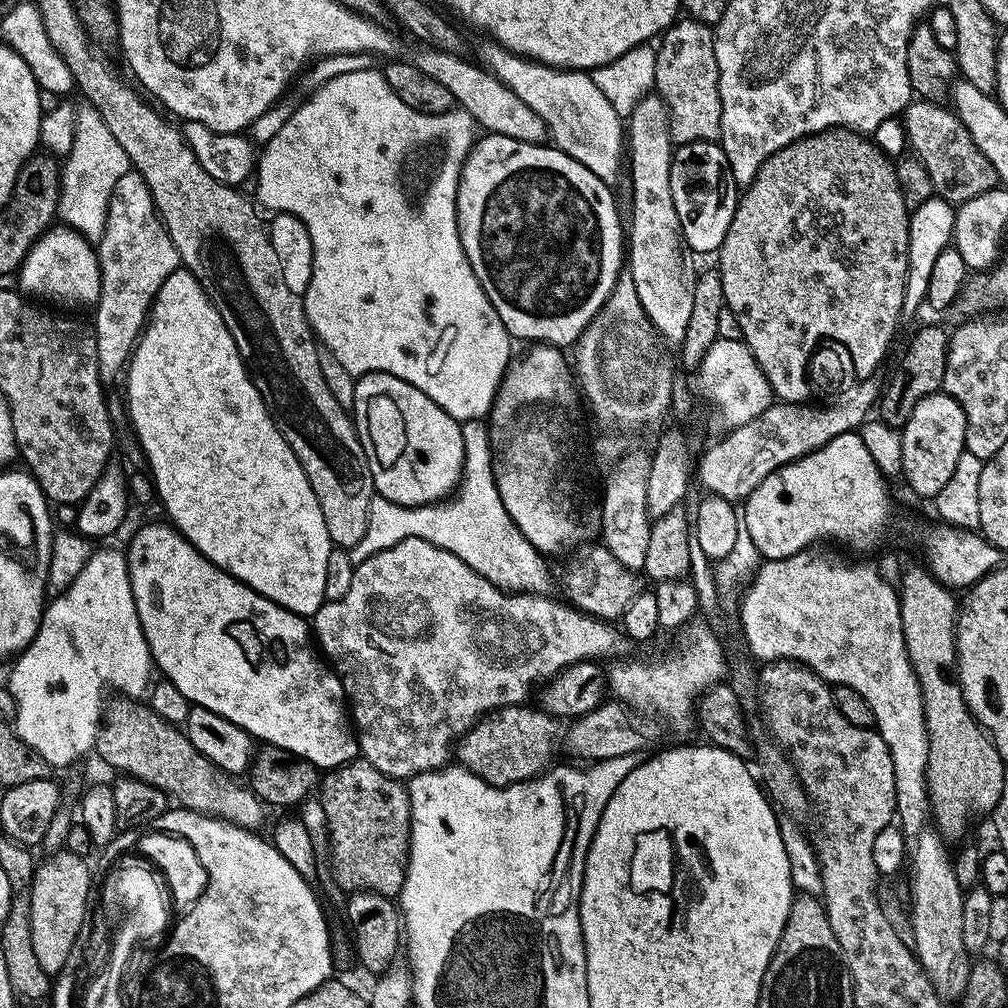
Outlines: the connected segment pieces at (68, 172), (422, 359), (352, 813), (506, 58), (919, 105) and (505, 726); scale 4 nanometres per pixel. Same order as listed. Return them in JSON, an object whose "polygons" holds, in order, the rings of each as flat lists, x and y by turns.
{"polygons":[[[87,102,81,103,76,113,76,137,74,150,63,161,60,173,60,210,58,220,65,228,70,228,93,246,99,245,106,234,106,222,110,214,110,202,118,182,133,171,126,150,122,150,118,138,110,134,110,126,102,122,102,114]],[[367,54,334,56,321,59,317,64,320,65,313,70,312,80,316,84,325,85,277,132,265,152,263,149,256,171,259,205,270,210,272,214,296,216,304,223,311,236,314,256,313,278,303,301,317,341,327,351,329,348,336,355,337,362,352,375,352,378,369,376,371,372,390,374,422,390,422,394,426,394,426,398,430,398,438,407,446,410,450,418,461,422,487,421,496,407,505,377,513,363,514,341,502,318,498,318,498,310,494,310,486,290,482,290,466,258,458,226,458,190,464,173,464,163,478,143,476,120,463,110,453,110,444,116,438,116,424,115,420,111,410,109,410,106,402,102,394,90,391,90,383,71,363,70,374,64,373,57]],[[360,758,323,777,322,801,332,839,330,868,336,871,336,880,345,888,345,893,377,892,400,897,408,877,408,860,412,857,409,789]],[[484,43,488,44,480,48,479,63,547,124,555,147,582,162,582,166,602,178,604,184,616,186,620,171,626,168,626,124,618,110,614,110,614,106,610,106,610,101,602,95,602,90,594,86,591,75,547,68,535,60,515,56,498,43]],[[920,98,908,105,902,123,908,130,911,151,929,171,935,195,947,204,959,206,991,192,1000,184,1000,179,994,166,990,166,986,154,982,154,982,150,978,150,972,141,966,126,949,109,948,112,931,99]],[[539,707,504,708,469,730,458,745,458,760,469,772,490,786,509,788,528,780,536,780,549,771,557,763,556,751,561,751,565,738,565,725]]]}

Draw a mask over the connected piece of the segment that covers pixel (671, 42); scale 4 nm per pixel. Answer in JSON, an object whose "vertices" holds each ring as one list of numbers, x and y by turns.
{"vertices":[[681,19,662,37,656,53,655,91,668,107,673,145,716,142,722,134,722,94,716,57,716,33,697,20]]}

